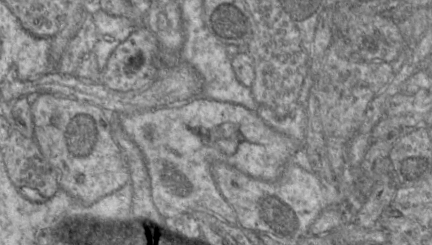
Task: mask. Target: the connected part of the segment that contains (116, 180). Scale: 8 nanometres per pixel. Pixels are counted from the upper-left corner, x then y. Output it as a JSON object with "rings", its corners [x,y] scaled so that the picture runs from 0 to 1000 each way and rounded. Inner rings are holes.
{"rings":[[[93,384],[83,396],[76,396],[76,408],[72,416],[72,465],[79,502],[79,571],[88,588],[106,653],[130,694],[139,767],[153,780],[160,796],[164,796],[176,820],[194,837],[213,837],[234,808],[264,788],[266,780],[289,759],[294,747],[301,747],[301,706],[292,657],[280,624],[275,596],[271,592],[259,555],[257,469],[273,465],[252,465],[229,433],[204,416],[178,412],[155,396],[127,392],[120,384]]]}

